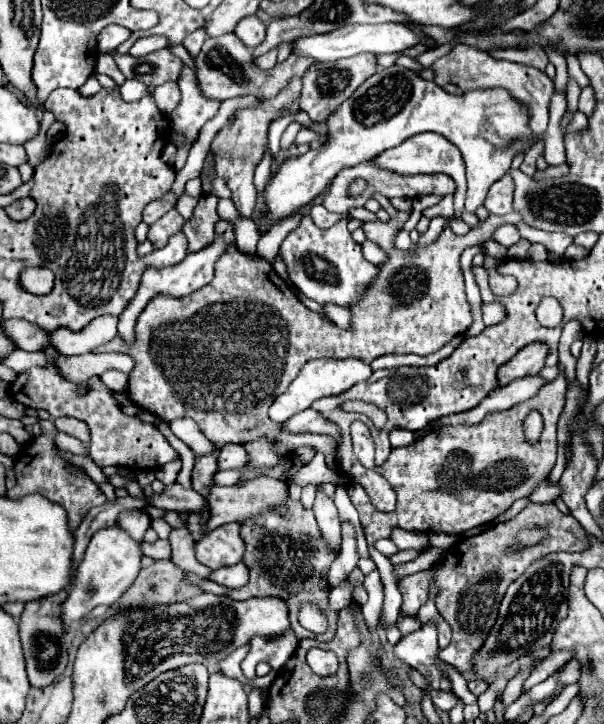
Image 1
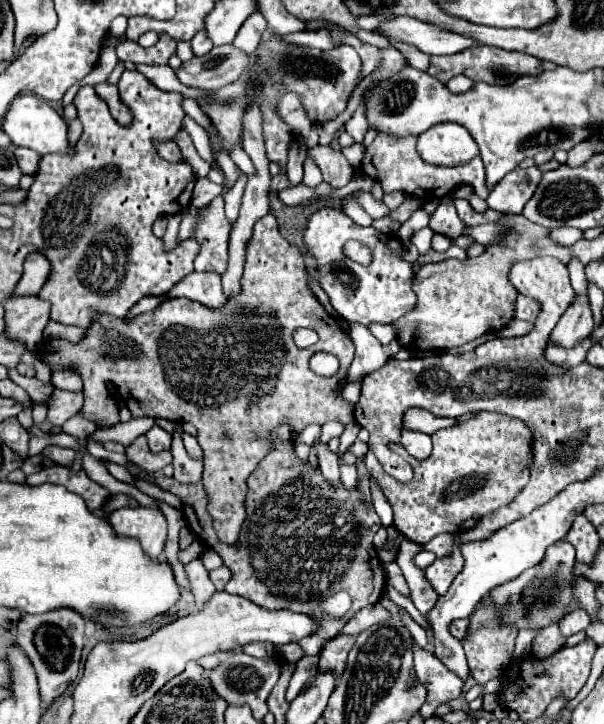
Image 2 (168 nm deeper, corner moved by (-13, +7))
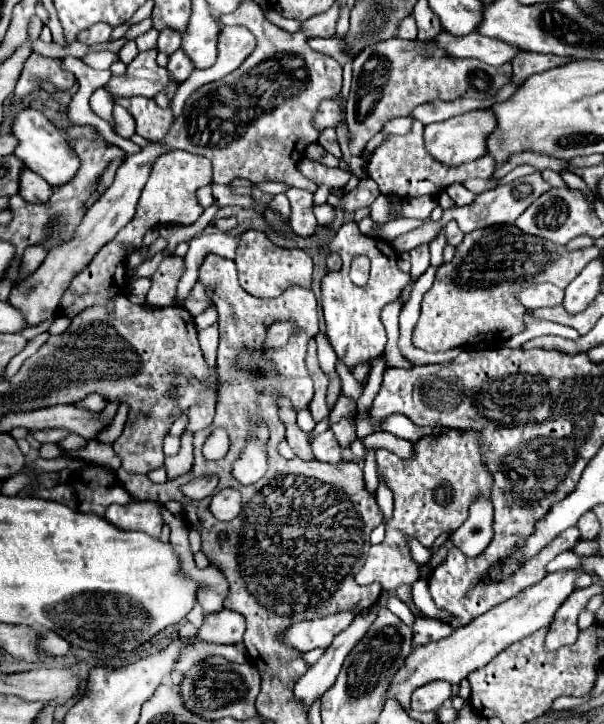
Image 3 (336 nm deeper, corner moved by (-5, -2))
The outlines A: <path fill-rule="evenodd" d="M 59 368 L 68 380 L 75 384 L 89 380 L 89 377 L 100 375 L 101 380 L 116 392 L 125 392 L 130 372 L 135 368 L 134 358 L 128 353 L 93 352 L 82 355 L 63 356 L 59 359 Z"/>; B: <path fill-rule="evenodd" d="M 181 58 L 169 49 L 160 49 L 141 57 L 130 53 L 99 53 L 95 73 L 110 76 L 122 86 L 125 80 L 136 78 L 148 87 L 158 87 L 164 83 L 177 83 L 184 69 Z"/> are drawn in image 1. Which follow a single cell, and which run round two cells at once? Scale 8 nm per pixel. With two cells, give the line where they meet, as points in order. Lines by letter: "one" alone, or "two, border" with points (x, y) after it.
A: two, border (101, 375), (108, 368), (118, 369), (128, 375)
B: two, border (113, 53), (116, 67), (126, 79)

